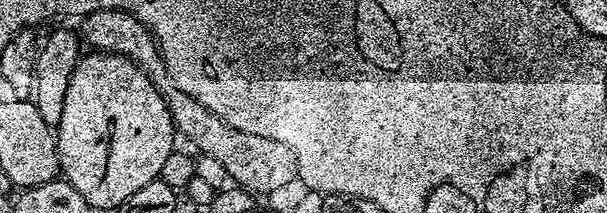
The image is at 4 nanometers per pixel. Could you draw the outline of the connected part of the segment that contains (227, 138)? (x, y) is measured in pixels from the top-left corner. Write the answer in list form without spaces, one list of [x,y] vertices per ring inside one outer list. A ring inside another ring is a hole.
[[[171,87],[169,91],[165,93],[166,105],[174,119],[177,135],[181,139],[183,136],[188,143],[195,144],[201,155],[216,158],[235,185],[259,194],[278,192],[298,180],[296,154],[292,154],[292,150],[284,146],[284,142],[276,142],[276,138],[260,138],[260,134],[244,134],[244,130],[232,130],[228,122],[216,118],[216,114],[200,106],[196,98],[188,98],[188,94],[176,87]]]

